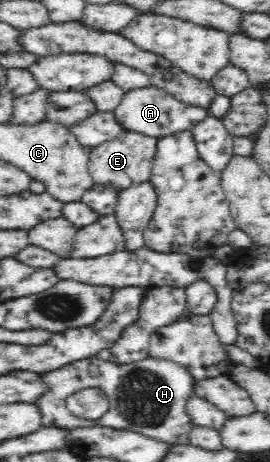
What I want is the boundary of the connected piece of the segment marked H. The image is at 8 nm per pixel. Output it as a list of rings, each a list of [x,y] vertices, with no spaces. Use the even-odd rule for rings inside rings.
[[[95,356],[67,363],[55,370],[47,370],[47,374],[43,374],[43,383],[47,386],[47,392],[39,397],[39,402],[35,402],[35,405],[39,406],[39,412],[43,416],[41,418],[43,426],[57,426],[57,428],[63,429],[105,426],[111,429],[137,432],[167,444],[183,445],[190,443],[188,438],[192,422],[187,414],[186,402],[194,394],[196,381],[186,366],[181,366],[165,358],[150,356],[137,362],[119,364],[107,362]],[[84,388],[101,388],[103,390],[105,396],[110,400],[110,407],[105,416],[101,416],[95,421],[84,420],[72,415],[67,409],[65,398]]]

